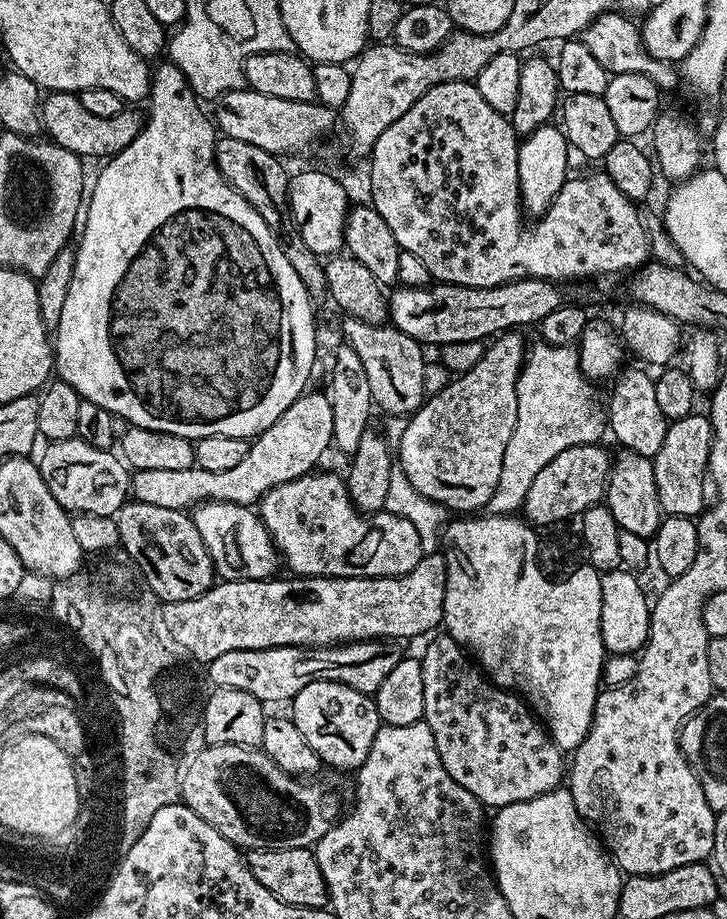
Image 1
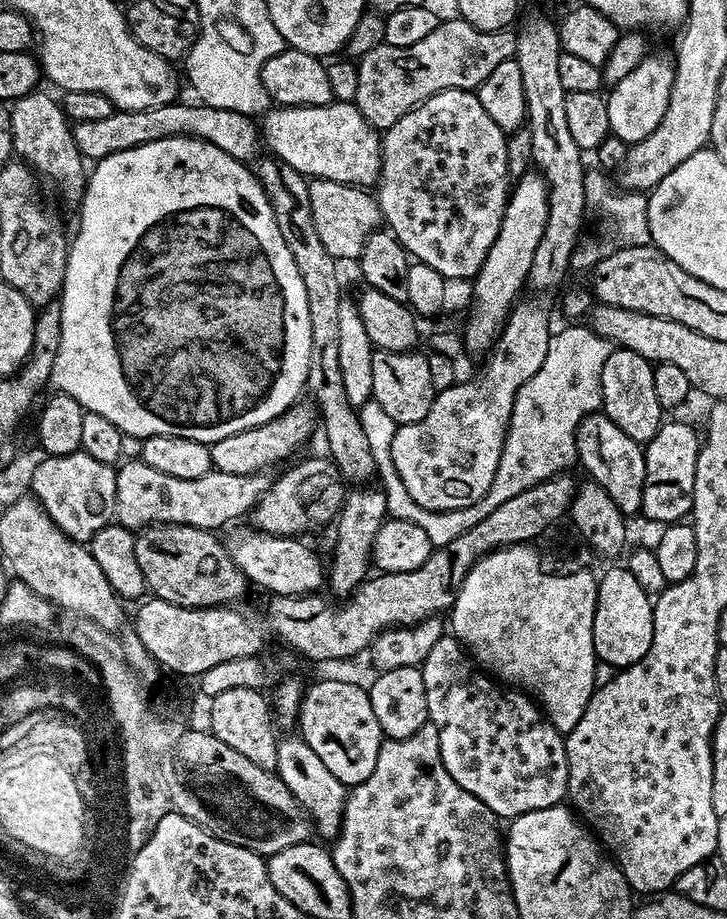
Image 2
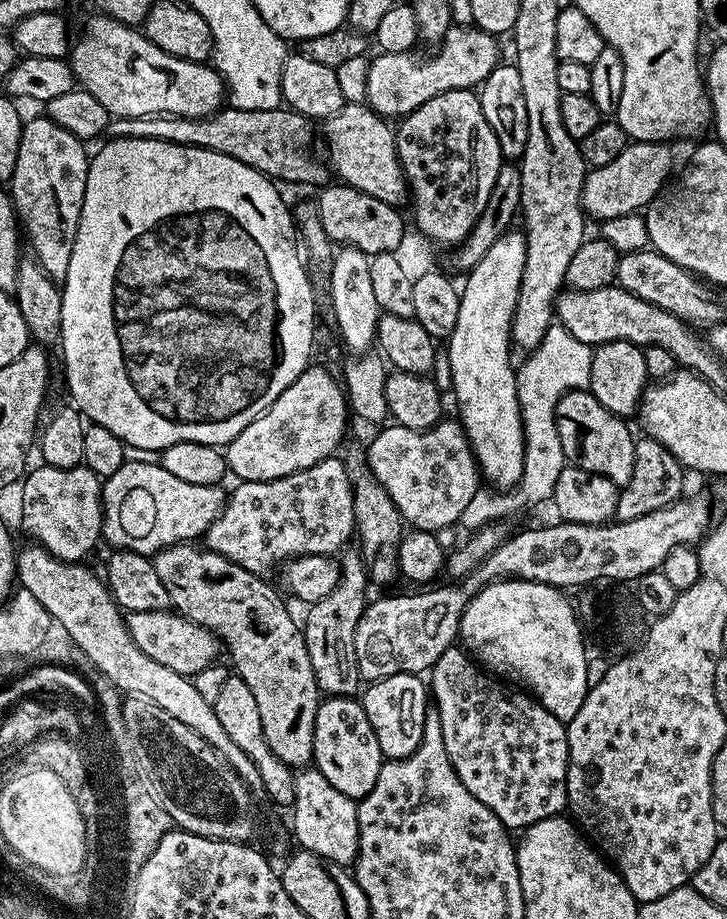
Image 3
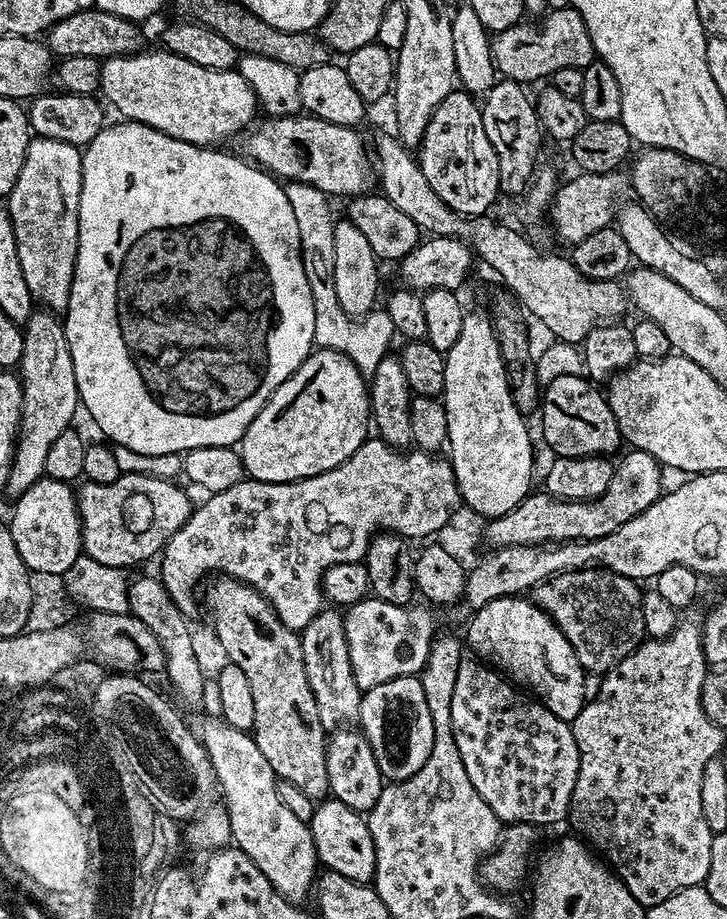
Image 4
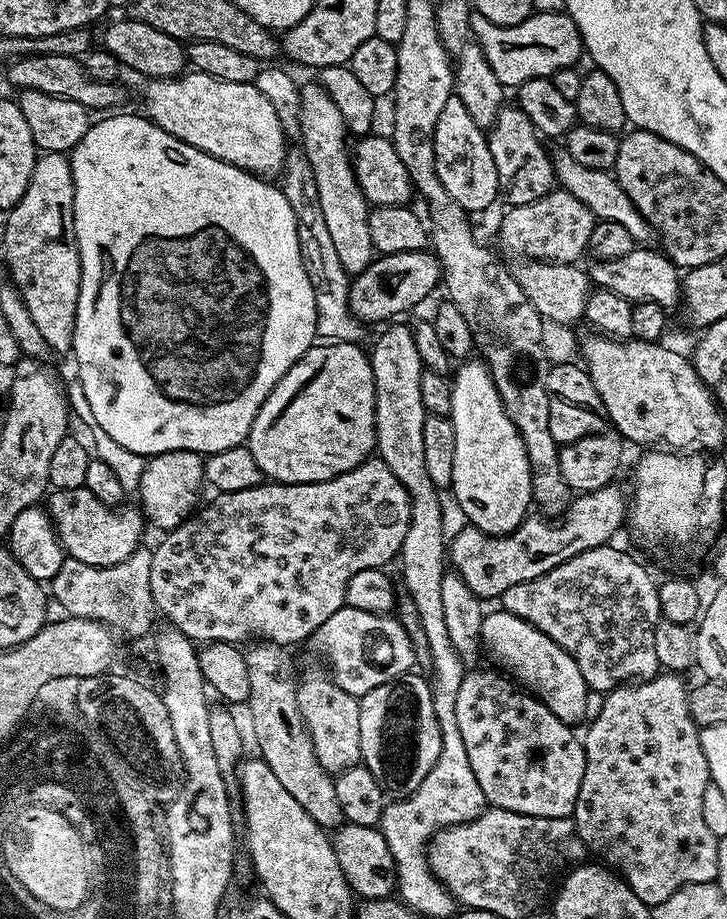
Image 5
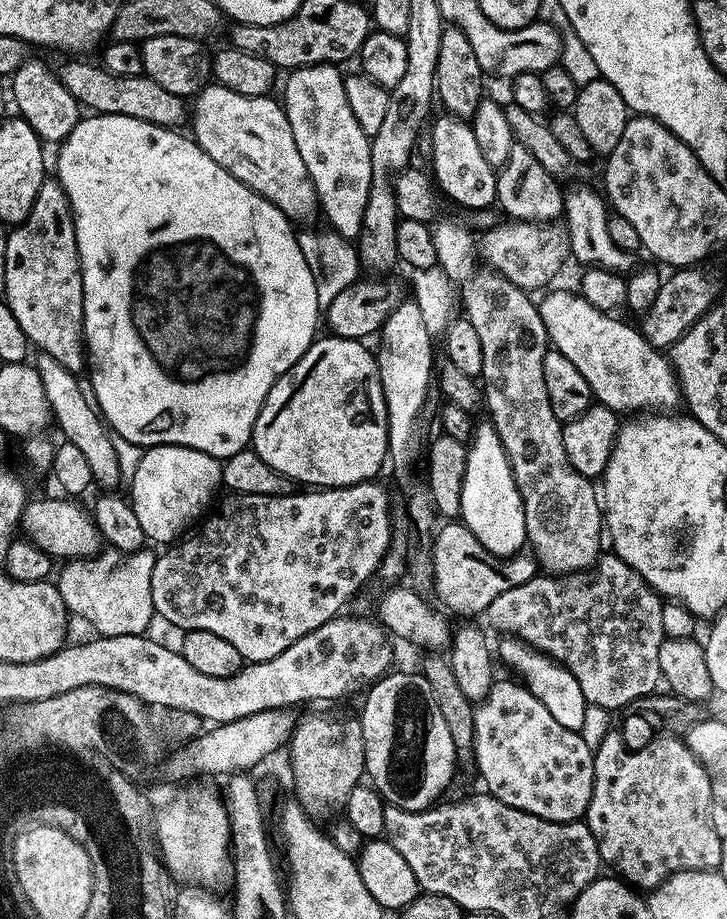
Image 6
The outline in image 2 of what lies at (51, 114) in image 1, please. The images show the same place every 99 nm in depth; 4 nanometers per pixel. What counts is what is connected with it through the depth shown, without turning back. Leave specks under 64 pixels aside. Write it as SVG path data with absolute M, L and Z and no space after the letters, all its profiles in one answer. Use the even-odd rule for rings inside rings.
M199 102L180 103L154 106L150 110L114 110L110 118L95 122L75 122L71 125L72 137L88 162L110 158L110 154L118 154L122 150L130 150L146 142L158 142L171 136L193 136L205 140L218 146L218 150L230 154L230 158L245 162L251 161L261 151L259 148L262 148L262 132L257 125L256 128L252 125L255 124L253 117L243 116L234 110L218 110Z

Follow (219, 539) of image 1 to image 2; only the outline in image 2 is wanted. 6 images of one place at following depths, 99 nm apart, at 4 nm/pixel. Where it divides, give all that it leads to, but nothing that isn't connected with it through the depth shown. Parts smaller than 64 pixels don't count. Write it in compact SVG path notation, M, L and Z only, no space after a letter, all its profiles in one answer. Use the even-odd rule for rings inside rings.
M255 527L240 528L237 532L232 532L226 536L226 547L228 557L235 562L238 570L248 579L249 585L265 588L272 596L310 596L321 591L326 584L326 564L316 557L316 552L312 548L307 548L300 538L291 536L272 536L268 532L262 532Z

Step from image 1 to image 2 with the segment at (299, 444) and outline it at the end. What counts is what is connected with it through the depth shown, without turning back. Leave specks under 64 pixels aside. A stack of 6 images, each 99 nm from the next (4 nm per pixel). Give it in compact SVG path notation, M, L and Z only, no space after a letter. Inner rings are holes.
M129 459L127 462L119 465L116 473L116 514L114 517L115 523L121 524L124 528L133 530L143 530L154 524L185 524L186 526L194 526L195 528L206 528L209 530L220 530L223 524L228 524L231 520L236 520L239 516L247 517L255 508L260 500L260 495L268 489L270 483L269 477L264 474L255 476L243 476L242 474L222 474L218 471L207 472L202 478L170 478L170 474L162 474L162 470L154 470L154 466L146 466L141 459Z

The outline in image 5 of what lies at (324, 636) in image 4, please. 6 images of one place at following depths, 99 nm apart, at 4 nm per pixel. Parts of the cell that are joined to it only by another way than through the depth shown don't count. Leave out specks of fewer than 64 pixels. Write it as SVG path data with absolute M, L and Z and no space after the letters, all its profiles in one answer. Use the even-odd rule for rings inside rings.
M323 667L320 668L312 668L304 677L299 677L296 701L304 725L308 728L310 742L314 742L314 754L318 754L318 762L322 762L327 772L339 774L361 763L360 701L346 694L346 690L339 688L331 675Z

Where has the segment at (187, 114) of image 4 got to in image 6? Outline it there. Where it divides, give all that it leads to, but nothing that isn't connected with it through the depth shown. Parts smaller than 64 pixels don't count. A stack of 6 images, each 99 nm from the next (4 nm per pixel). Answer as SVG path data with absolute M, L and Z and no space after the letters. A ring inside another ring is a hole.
M215 82L209 83L208 87L197 92L191 101L190 136L203 152L210 154L210 158L218 162L218 166L222 166L234 178L238 178L238 182L242 182L247 188L278 206L278 210L282 210L282 214L289 220L308 220L318 212L316 191L311 178L308 177L306 162L302 162L302 154L298 154L298 146L294 146L294 134L290 130L290 122L286 118L281 101L272 99L271 95L234 94L234 90L226 86Z

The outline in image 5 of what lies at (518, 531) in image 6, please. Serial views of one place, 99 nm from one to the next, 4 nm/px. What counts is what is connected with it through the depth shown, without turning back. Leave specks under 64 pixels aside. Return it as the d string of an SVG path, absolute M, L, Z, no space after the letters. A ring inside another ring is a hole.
M476 358L469 359L455 369L451 382L450 419L454 426L454 474L451 495L456 495L456 504L464 511L464 516L468 519L465 521L471 527L482 530L487 536L509 536L522 523L524 517L529 515L534 504L532 471L520 432L514 426L514 422L510 422L502 406L502 398L494 386L487 364Z

